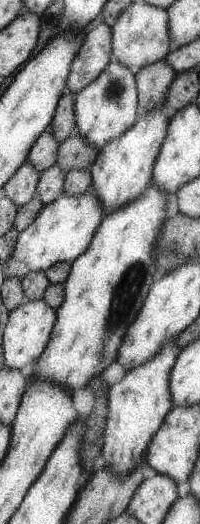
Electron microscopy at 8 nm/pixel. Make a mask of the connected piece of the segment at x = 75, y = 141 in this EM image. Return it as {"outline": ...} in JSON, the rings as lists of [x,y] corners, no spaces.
{"outline":[[[79,133],[60,143],[58,165],[67,173],[72,170],[89,171],[100,150],[89,144]]]}

